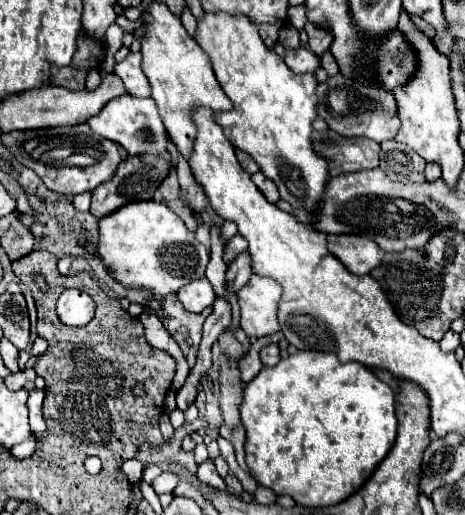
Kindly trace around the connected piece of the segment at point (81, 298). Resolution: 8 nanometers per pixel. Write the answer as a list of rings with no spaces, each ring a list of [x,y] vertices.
[[[66,289],[60,295],[56,304],[57,315],[65,325],[87,325],[93,319],[95,303],[89,293],[81,289]]]

